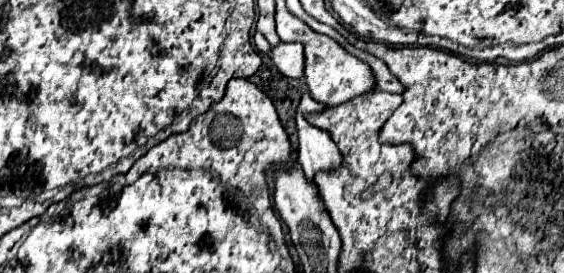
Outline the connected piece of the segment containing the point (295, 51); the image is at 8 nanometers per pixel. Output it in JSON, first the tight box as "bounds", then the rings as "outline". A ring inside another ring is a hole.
{"bounds":[254,32,304,78],"outline":[[[256,32],[254,44],[258,50],[268,54],[274,66],[288,78],[302,78],[304,76],[304,46],[300,42],[280,42],[278,46],[270,46],[268,40]]]}

